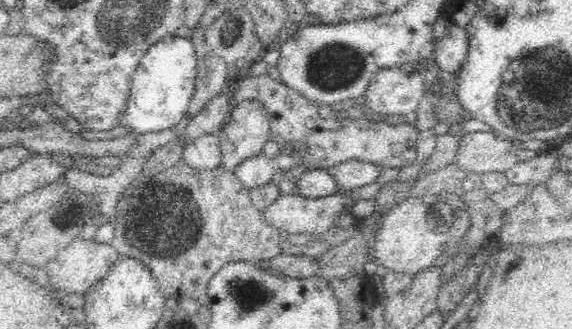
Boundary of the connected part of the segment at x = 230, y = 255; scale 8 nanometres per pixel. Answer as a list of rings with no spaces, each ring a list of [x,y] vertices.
[[[185,160],[174,164],[172,168],[155,176],[141,175],[127,189],[112,221],[115,235],[111,245],[120,255],[139,260],[146,265],[155,278],[160,281],[163,294],[169,298],[200,298],[207,293],[210,278],[230,262],[259,262],[278,256],[288,249],[285,236],[275,226],[263,219],[250,199],[251,190],[243,186],[234,171],[221,165],[212,170],[201,171],[192,168]]]

